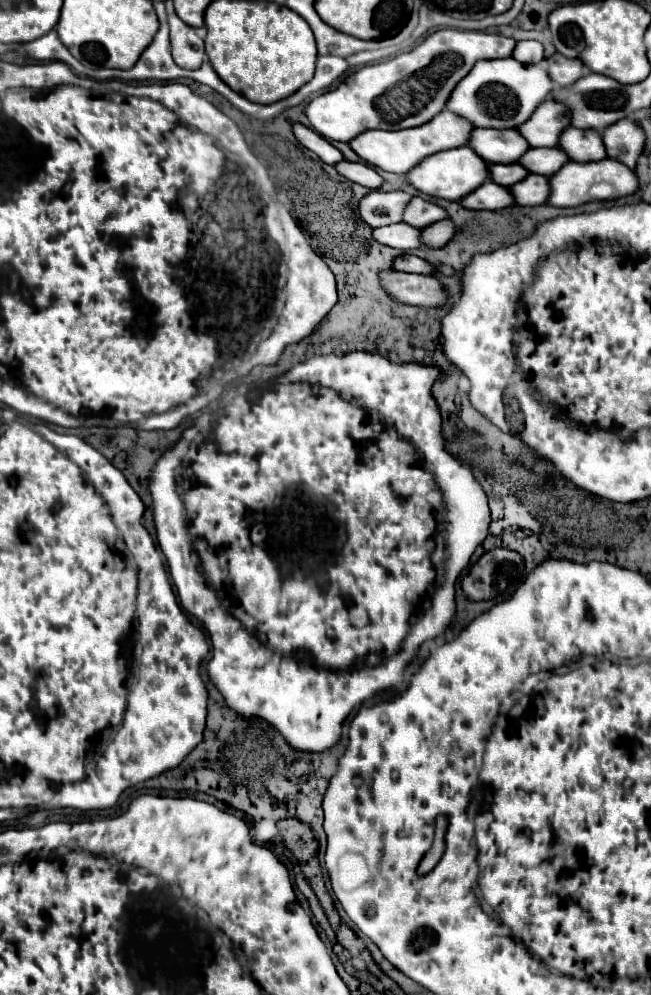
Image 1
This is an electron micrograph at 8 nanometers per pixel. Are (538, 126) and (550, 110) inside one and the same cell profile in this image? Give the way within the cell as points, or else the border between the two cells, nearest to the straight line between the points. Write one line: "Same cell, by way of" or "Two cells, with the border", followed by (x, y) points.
Same cell, by way of (542, 118)

